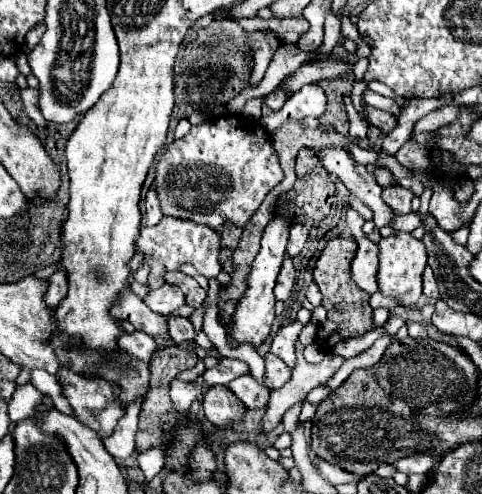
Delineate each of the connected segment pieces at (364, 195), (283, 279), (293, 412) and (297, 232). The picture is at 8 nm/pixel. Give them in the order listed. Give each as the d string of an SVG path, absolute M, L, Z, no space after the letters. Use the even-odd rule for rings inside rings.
M326 148L318 152L318 158L326 166L330 174L344 182L344 186L374 212L376 228L390 226L398 216L390 206L382 200L382 188L378 186L376 178L366 170L366 166L358 164L346 150L342 148Z
M286 256L284 264L282 264L282 270L278 274L278 282L276 282L276 288L274 288L274 296L276 300L286 300L292 292L292 286L294 286L294 276L296 276L296 270L292 266L292 258Z
M296 404L294 408L290 408L286 414L284 414L284 430L286 432L292 432L294 426L296 426L296 420L298 420L298 414L300 414L300 404Z
M302 222L292 224L292 228L290 228L290 240L288 240L288 254L290 256L300 254L304 244L306 244L306 240L308 240L308 228Z

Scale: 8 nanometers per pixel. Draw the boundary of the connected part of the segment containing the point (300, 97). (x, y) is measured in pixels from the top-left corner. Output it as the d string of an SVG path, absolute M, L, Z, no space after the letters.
M320 84L302 86L302 90L294 92L280 110L262 118L262 126L266 128L268 134L272 134L276 128L280 128L286 122L298 122L308 116L320 118L324 110L326 110L326 94L320 88Z

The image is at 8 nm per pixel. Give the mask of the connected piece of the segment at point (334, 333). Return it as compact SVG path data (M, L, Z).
M332 238L328 240L322 256L316 262L314 268L314 282L318 284L320 292L322 292L322 306L328 310L328 320L318 328L316 334L316 342L320 344L322 352L330 352L332 346L340 340L346 340L358 332L366 332L372 330L372 308L368 306L368 294L364 290L360 290L354 280L350 278L350 260L354 256L356 250L356 242L352 238Z

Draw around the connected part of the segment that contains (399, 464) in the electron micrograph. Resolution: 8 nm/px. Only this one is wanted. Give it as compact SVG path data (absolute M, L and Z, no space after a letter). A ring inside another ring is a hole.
M414 454L414 456L406 456L394 462L394 466L398 468L398 472L404 474L428 474L434 466L434 458L430 454Z

